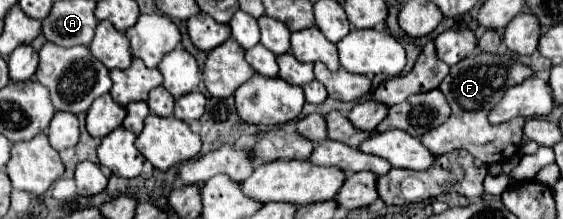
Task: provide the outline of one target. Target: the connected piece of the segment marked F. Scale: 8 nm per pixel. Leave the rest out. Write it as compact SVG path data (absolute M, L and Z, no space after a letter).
M478 50L476 54L464 58L462 62L458 62L450 68L450 74L440 84L440 90L446 96L446 100L452 108L452 114L442 126L430 130L430 134L422 136L420 140L436 156L452 152L452 150L468 150L474 158L482 160L488 166L512 158L520 150L522 126L526 120L524 118L512 118L508 122L494 126L488 122L488 112L500 102L500 96L508 88L512 88L512 86L516 86L516 84L520 84L532 76L534 76L534 70L530 66L518 62L516 56L510 52L492 54L492 52L480 52Z

